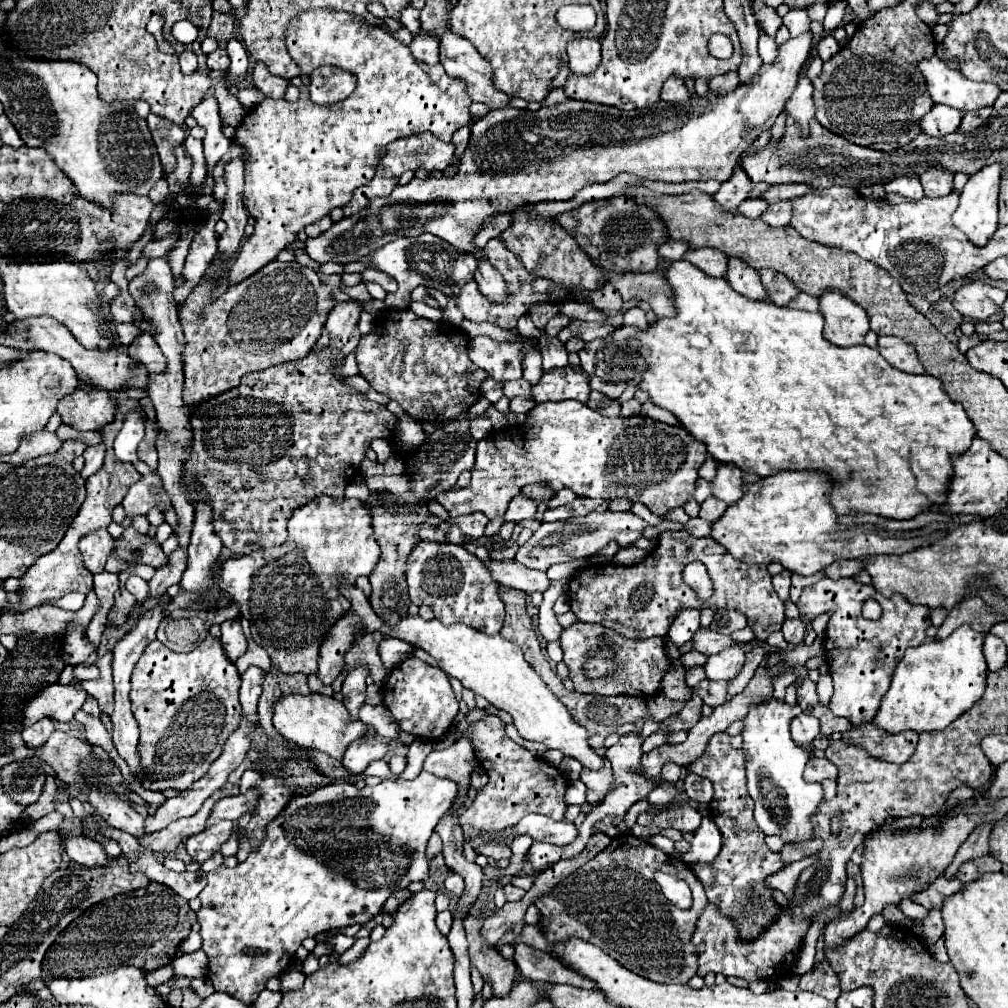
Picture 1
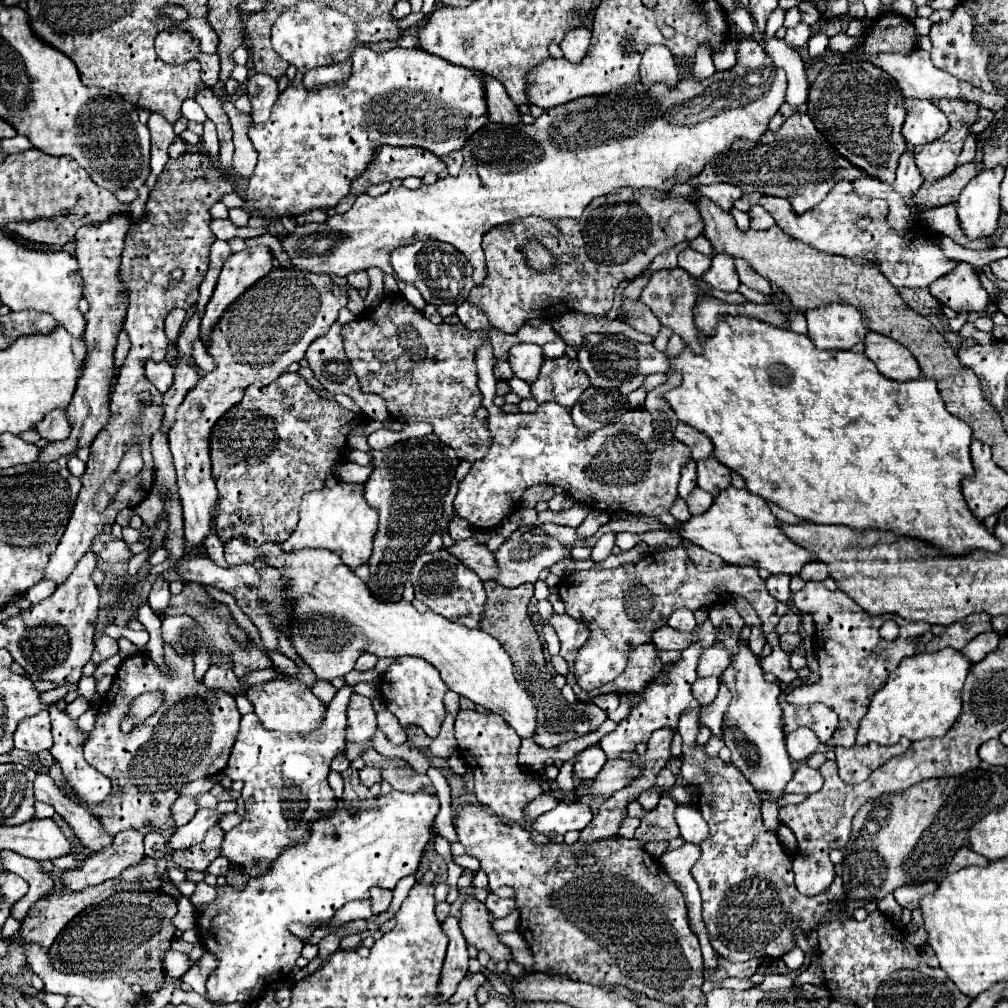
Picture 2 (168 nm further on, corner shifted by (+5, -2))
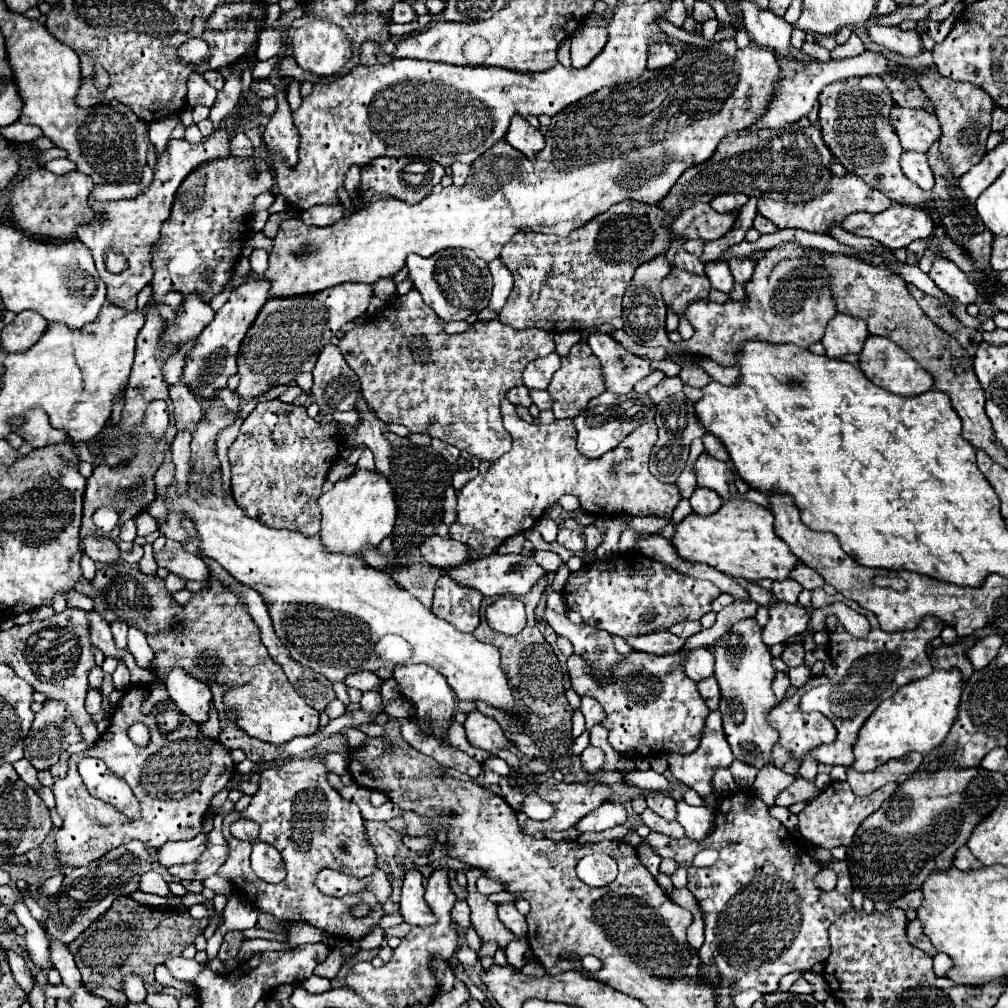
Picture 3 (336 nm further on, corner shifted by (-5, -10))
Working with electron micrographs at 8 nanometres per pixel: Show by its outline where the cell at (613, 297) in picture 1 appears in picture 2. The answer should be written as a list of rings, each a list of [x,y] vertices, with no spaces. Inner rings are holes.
[[[617,189],[615,193],[593,199],[579,219],[553,219],[545,221],[541,217],[517,219],[509,225],[493,227],[483,237],[483,251],[489,275],[481,287],[473,287],[469,301],[483,309],[493,327],[505,333],[517,333],[519,327],[531,319],[557,319],[557,313],[593,313],[607,315],[613,305],[613,293],[623,279],[637,277],[659,253],[675,247],[681,241],[693,241],[701,235],[701,213],[693,207],[695,195],[673,197],[657,189]],[[535,239],[553,257],[553,267],[549,271],[535,271],[527,265],[525,243]]]

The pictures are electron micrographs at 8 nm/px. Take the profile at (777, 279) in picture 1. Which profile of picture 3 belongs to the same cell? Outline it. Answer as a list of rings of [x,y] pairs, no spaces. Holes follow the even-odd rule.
[[[729,259],[729,267],[731,267],[731,273],[735,277],[737,283],[741,285],[747,285],[753,277],[753,269],[755,269],[755,261],[751,259]]]

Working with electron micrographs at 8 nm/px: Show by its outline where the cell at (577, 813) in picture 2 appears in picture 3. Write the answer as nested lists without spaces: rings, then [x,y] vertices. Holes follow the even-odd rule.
[[[603,803],[599,809],[591,811],[583,819],[579,819],[575,823],[575,829],[579,833],[605,831],[609,827],[615,827],[615,825],[625,823],[625,819],[627,819],[627,811],[621,805],[617,805],[617,803]]]

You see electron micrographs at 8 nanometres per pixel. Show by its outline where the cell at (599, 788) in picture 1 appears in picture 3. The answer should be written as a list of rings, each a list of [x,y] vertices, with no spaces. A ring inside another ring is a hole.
[[[589,745],[583,753],[581,753],[581,765],[587,773],[597,773],[603,769],[605,765],[605,753],[593,745]]]

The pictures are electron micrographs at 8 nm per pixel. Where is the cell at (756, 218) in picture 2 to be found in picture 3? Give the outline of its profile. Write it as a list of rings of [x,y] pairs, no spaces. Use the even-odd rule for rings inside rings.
[[[757,215],[757,217],[755,217],[753,227],[755,227],[759,233],[777,233],[777,231],[779,231],[779,227],[775,227],[775,223],[771,223],[769,219],[765,219],[763,215]]]

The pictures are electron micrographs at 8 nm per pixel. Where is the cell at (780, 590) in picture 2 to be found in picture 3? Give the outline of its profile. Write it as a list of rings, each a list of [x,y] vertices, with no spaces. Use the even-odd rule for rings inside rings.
[[[785,579],[785,581],[779,581],[773,585],[771,593],[779,599],[779,601],[785,601],[785,603],[797,603],[797,595],[803,591],[803,587],[793,581],[793,579]]]

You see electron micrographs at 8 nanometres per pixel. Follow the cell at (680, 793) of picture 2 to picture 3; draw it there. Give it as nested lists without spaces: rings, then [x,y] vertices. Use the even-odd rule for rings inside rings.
[[[652,769],[648,771],[631,771],[631,775],[627,775],[625,783],[627,785],[633,785],[633,787],[639,787],[639,789],[645,789],[645,791],[670,794],[668,780],[663,774],[659,774]]]

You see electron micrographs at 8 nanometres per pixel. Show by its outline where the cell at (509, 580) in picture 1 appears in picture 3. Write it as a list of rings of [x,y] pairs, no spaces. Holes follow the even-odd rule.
[[[433,535],[431,539],[427,539],[427,543],[423,543],[421,547],[423,557],[427,563],[441,567],[441,569],[451,569],[451,567],[459,567],[461,563],[467,563],[473,559],[471,549],[455,539],[443,539],[439,535]]]

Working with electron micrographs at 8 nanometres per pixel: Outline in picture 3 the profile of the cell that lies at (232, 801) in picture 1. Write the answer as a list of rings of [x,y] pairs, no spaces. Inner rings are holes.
[[[201,831],[195,839],[163,845],[163,849],[159,849],[159,863],[165,867],[171,867],[177,863],[191,863],[199,859],[199,855],[205,851],[207,835],[209,835],[207,831]]]

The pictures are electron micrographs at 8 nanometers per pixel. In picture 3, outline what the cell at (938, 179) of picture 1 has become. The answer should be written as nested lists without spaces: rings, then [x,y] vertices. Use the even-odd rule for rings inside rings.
[[[937,71],[927,73],[927,83],[923,83],[923,91],[933,101],[937,119],[943,127],[943,135],[939,139],[939,155],[949,165],[953,177],[961,177],[985,155],[985,141],[991,133],[989,125],[991,125],[991,111],[995,109],[995,103],[983,89],[969,83],[949,81],[941,77]]]

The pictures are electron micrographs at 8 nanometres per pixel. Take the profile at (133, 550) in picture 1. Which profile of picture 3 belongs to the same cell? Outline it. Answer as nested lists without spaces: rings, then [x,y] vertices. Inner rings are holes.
[[[91,535],[91,539],[83,539],[81,543],[83,553],[87,557],[91,557],[95,563],[101,565],[115,565],[119,561],[119,547],[113,543],[113,539],[109,537],[101,537],[101,535]]]

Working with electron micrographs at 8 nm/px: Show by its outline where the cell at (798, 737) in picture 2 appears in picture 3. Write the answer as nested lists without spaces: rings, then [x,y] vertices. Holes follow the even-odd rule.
[[[805,753],[803,755],[803,761],[801,761],[801,767],[799,767],[799,775],[813,781],[815,775],[817,775],[817,759],[811,755],[811,753]]]

